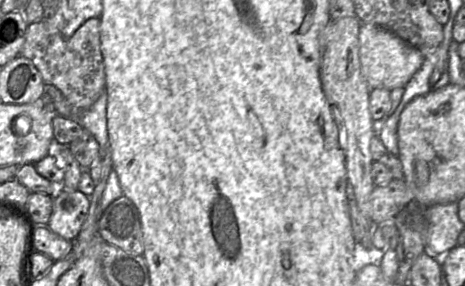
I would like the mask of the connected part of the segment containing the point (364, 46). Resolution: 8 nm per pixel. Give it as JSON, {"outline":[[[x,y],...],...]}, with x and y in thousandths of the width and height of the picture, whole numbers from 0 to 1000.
{"outline":[[[776,84],[774,91],[772,203],[778,259],[796,311],[828,308],[837,318],[856,304],[869,308],[914,210],[897,168],[839,105],[804,84]]]}

